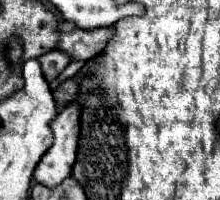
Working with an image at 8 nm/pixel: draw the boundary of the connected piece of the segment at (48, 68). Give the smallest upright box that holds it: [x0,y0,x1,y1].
[39,50,71,82]

